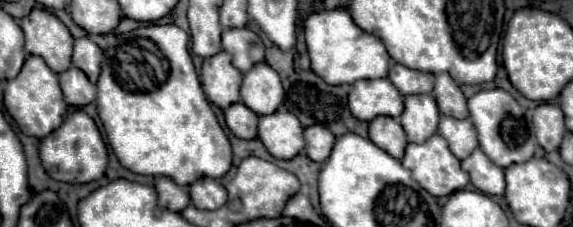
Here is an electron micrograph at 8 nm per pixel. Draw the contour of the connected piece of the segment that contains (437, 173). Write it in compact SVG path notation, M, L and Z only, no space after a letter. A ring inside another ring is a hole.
M437 133L425 143L409 143L401 163L433 197L451 195L469 183L469 173L461 169L459 159Z

